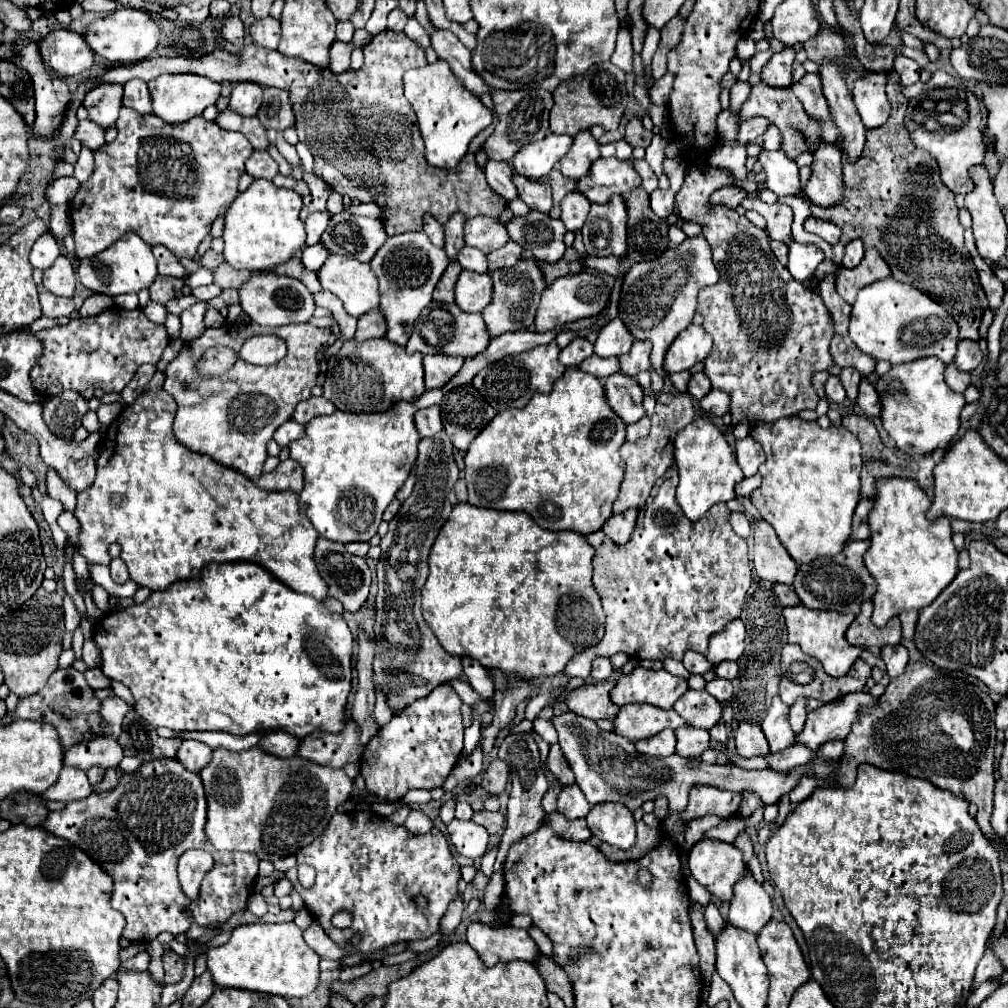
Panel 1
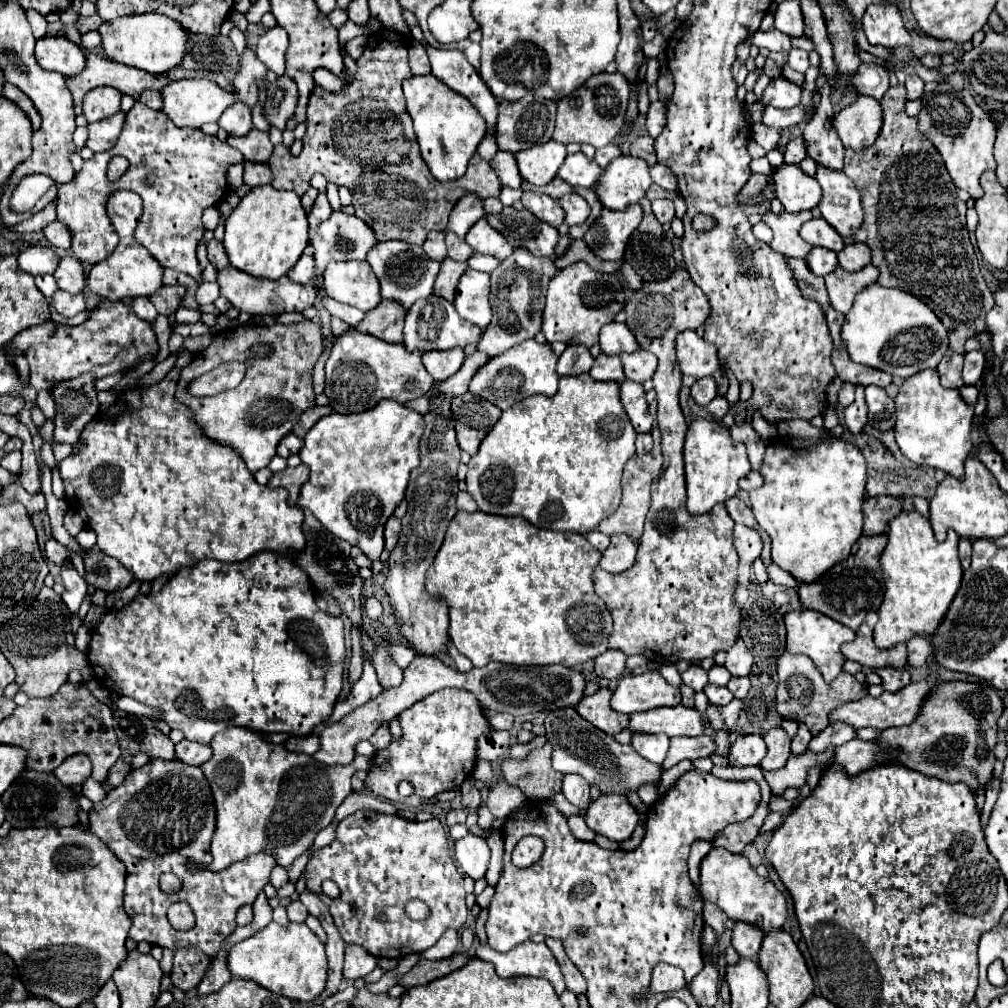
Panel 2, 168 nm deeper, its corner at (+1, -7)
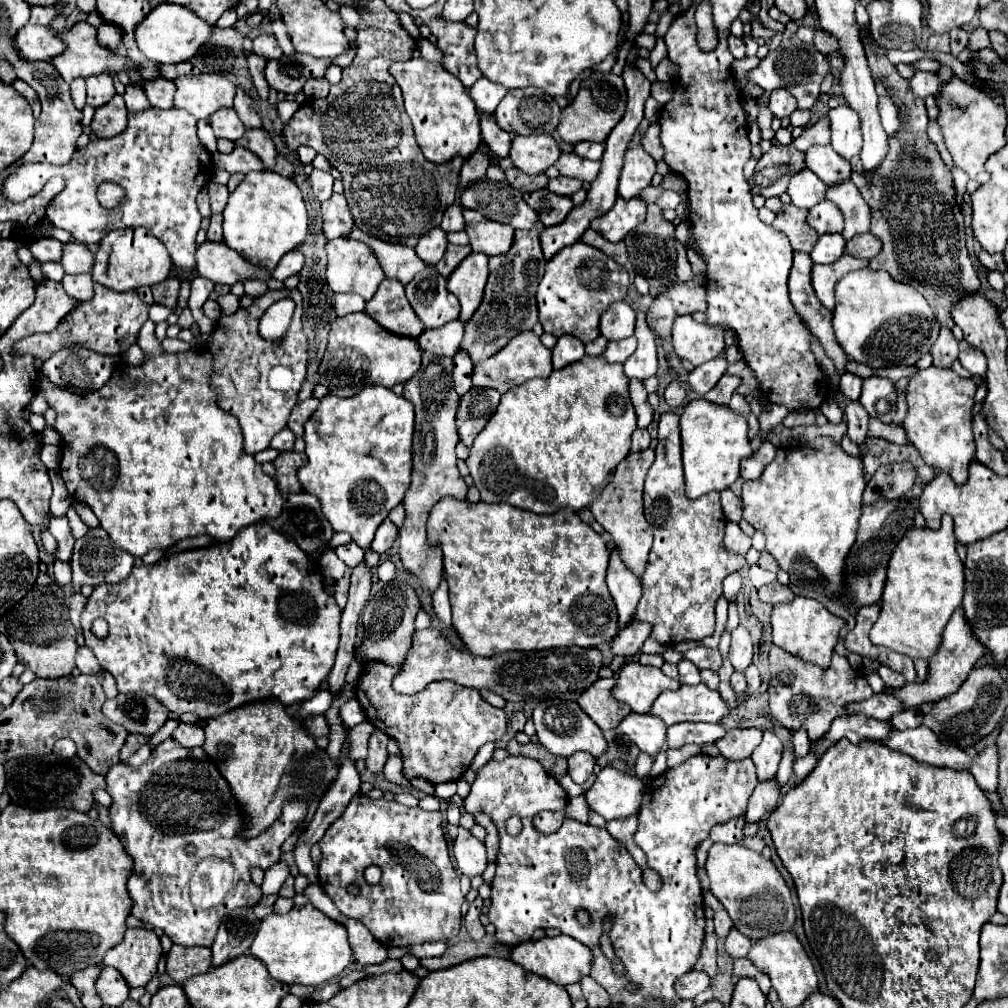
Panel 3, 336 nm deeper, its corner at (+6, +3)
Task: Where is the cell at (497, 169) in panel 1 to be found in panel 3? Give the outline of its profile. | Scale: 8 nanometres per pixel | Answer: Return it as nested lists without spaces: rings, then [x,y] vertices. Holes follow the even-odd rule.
[[[483,114],[481,116],[481,132],[483,132],[483,142],[489,146],[489,150],[499,156],[499,158],[505,158],[509,154],[509,148],[511,148],[511,138],[509,132],[505,132],[497,120],[493,120],[493,116],[489,114]]]

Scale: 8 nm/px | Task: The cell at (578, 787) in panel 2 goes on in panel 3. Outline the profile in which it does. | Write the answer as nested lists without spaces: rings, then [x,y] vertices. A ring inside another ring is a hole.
[[[577,752],[569,756],[569,776],[573,778],[575,784],[583,784],[595,768],[595,758],[589,756],[587,752]]]

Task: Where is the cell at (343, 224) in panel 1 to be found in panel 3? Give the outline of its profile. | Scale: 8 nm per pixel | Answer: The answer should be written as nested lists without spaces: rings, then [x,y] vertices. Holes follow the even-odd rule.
[[[333,194],[329,200],[323,202],[323,230],[327,240],[347,236],[353,230],[353,216],[347,208],[347,200],[343,194]]]

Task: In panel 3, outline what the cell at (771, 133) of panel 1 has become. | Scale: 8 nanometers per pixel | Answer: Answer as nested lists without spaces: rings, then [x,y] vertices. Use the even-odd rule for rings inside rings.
[[[819,118],[813,126],[807,126],[803,136],[793,140],[793,144],[801,150],[807,152],[813,144],[829,144],[829,118]]]

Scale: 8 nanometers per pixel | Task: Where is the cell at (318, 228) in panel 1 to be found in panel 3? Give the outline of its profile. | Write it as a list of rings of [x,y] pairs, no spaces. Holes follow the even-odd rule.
[[[313,170],[311,176],[311,190],[313,190],[313,196],[319,200],[319,202],[325,202],[331,194],[333,194],[333,176],[329,172],[323,172],[323,170]]]

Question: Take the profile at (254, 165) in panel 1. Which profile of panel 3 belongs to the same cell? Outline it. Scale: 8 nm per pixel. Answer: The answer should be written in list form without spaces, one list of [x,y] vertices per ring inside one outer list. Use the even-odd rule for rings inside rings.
[[[235,146],[235,150],[229,152],[229,154],[215,152],[211,156],[213,156],[213,166],[215,168],[227,170],[231,174],[235,174],[235,172],[247,174],[247,172],[253,172],[253,170],[263,170],[261,160],[253,152],[249,152],[249,150],[241,148],[241,146]]]

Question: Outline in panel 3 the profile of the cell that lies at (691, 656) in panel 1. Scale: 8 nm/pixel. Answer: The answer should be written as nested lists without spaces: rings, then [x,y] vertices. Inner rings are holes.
[[[681,660],[679,664],[679,682],[681,684],[689,684],[689,686],[695,686],[695,684],[699,684],[701,682],[701,678],[699,678],[699,668],[691,662],[691,660]]]

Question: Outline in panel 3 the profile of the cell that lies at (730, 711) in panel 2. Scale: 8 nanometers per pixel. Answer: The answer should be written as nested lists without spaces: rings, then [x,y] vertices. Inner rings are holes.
[[[753,664],[747,668],[747,684],[749,684],[749,696],[751,696],[755,690],[759,690],[759,686],[761,686],[759,670],[757,670]]]

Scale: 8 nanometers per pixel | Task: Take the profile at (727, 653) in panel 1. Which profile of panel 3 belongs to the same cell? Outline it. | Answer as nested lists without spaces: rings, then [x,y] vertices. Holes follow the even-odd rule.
[[[737,626],[731,632],[731,650],[729,650],[729,660],[737,672],[745,672],[745,668],[751,664],[753,656],[753,644],[751,636],[745,630],[745,626]]]

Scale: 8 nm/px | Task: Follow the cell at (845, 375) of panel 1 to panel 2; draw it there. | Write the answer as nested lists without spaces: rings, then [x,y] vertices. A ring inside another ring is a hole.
[[[856,386],[856,400],[844,410],[844,420],[846,420],[846,428],[852,434],[860,434],[864,424],[866,424],[866,402],[864,402],[864,388]]]

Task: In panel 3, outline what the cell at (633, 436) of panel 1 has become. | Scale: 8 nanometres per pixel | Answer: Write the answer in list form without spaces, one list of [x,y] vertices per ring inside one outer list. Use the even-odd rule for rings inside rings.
[[[635,430],[635,432],[633,432],[631,452],[639,452],[639,450],[649,448],[649,442],[651,442],[651,436],[649,436],[649,432],[647,432],[647,430]]]

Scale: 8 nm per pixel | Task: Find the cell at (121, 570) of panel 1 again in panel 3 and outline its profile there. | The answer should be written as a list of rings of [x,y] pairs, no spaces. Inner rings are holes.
[[[91,528],[83,538],[79,538],[75,542],[73,548],[73,556],[71,556],[71,566],[73,566],[73,584],[75,586],[83,586],[83,584],[113,584],[113,582],[121,582],[131,574],[135,558],[125,552],[123,548],[119,548],[117,544],[113,544],[113,540],[109,538],[109,534],[103,528]]]

